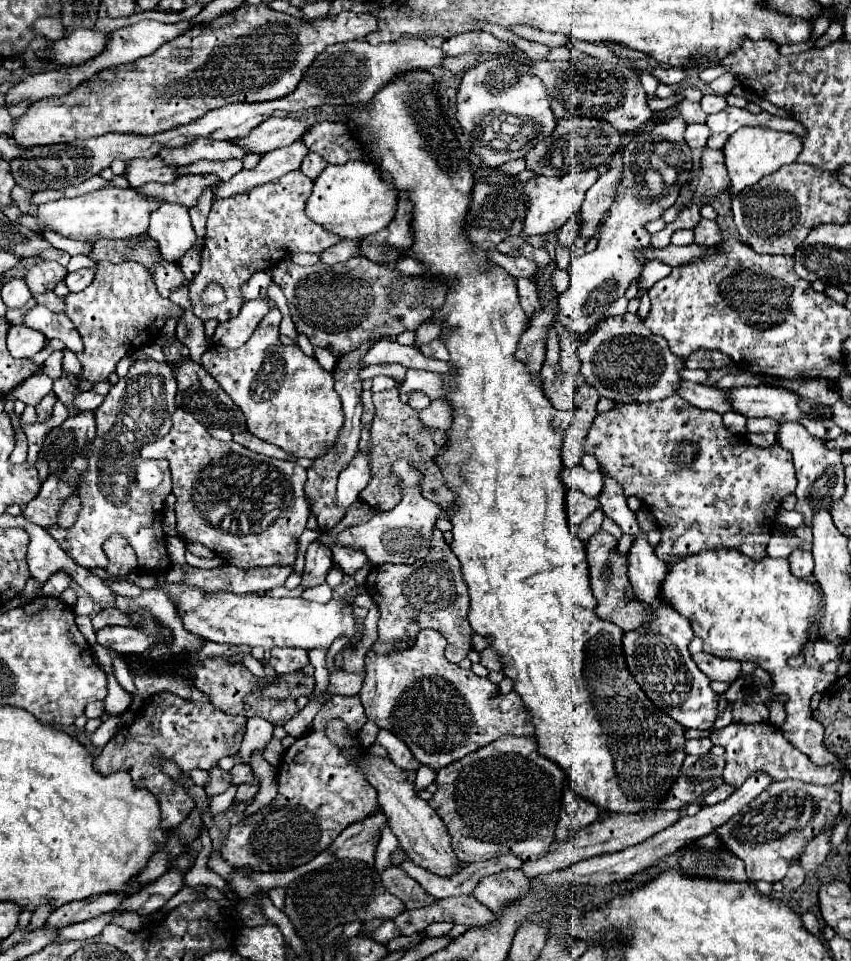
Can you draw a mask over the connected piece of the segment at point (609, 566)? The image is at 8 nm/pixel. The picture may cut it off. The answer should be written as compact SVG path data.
M599 531L597 535L593 535L587 541L585 549L587 549L587 563L589 563L589 573L591 573L591 589L597 597L595 613L601 619L619 625L625 631L637 631L637 627L649 625L651 617L645 615L643 607L633 605L631 585L629 585L629 579L627 579L627 559L617 555L617 539L611 537L605 531Z

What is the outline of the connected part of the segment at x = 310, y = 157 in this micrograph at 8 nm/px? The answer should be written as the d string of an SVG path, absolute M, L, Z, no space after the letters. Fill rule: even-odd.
M307 153L307 157L305 157L305 161L301 163L301 171L309 177L309 179L317 179L319 177L319 173L325 169L325 165L327 165L327 161L321 157L321 155L317 155L317 153Z

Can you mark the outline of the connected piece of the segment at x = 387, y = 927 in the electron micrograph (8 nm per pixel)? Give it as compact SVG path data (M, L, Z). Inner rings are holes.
M385 921L373 935L371 935L375 941L379 941L379 943L389 943L391 939L395 939L395 937L399 937L399 933L397 933L397 925L393 923L393 921Z

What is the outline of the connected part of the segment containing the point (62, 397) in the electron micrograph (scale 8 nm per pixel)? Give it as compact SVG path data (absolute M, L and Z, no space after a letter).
M63 375L61 379L55 379L55 387L53 393L59 397L59 401L63 401L65 405L71 405L73 397L75 397L75 387L67 381L67 377Z

